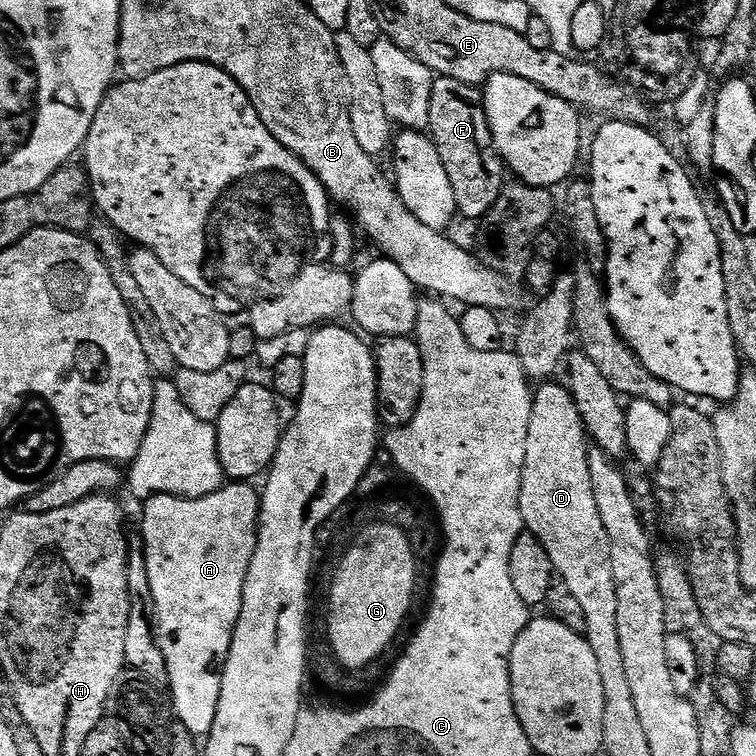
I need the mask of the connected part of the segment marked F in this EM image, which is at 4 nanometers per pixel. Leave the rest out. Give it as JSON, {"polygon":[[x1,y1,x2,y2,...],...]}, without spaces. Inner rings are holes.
{"polygon":[[436,76,432,81,427,131,450,178,457,213,479,221,498,202,506,183,506,165,492,141,481,89,454,78]]}

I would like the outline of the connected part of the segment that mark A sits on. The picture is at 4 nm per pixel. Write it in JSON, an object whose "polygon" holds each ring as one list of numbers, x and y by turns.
{"polygon":[[228,482,217,492,206,494,202,498,182,498,181,496,149,496,144,504,144,557,146,558,146,574,150,578,150,594,152,595,152,610,154,613,154,631,156,641,162,650,162,658,166,658,166,670,168,671,167,691,170,693,170,703,176,717,197,738,207,737,208,732,214,726,214,714,218,714,218,698,220,697,220,673,224,671,224,663,228,661,232,635,236,629,236,623,242,610,242,594,246,574,250,570,250,562,254,558,256,549,256,526,260,518,261,493,252,489,248,482]]}

